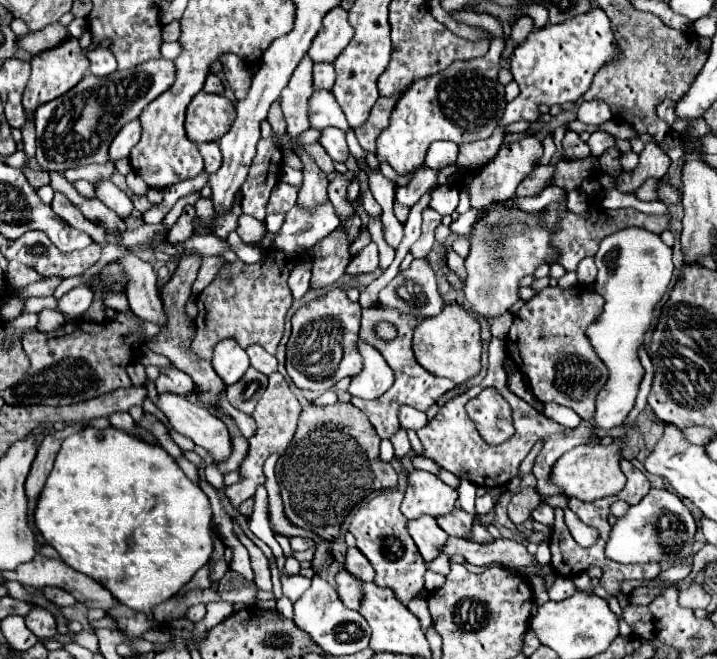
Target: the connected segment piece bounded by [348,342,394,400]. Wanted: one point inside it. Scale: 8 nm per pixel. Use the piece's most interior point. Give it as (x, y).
(376, 377)

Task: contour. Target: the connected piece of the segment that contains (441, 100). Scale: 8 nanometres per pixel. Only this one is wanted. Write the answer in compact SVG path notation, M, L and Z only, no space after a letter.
M494 38L486 56L454 62L440 74L414 80L396 102L390 126L378 136L378 160L390 162L398 174L404 174L424 164L426 152L436 140L464 144L490 138L506 106L504 84L498 82L502 50L504 42Z

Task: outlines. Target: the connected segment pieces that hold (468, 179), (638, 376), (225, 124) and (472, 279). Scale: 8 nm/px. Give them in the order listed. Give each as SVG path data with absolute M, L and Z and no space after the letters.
M526 136L522 140L504 144L498 150L498 154L494 156L494 160L490 160L486 166L482 166L482 172L476 172L476 174L466 172L460 178L460 184L472 186L472 208L488 208L492 204L510 200L514 196L516 186L524 180L524 176L536 168L536 160L542 156L542 152L544 152L542 142L534 136Z
M622 228L620 232L614 232L610 236L606 236L600 242L600 248L594 256L598 274L594 280L594 292L600 294L606 304L602 314L586 328L586 336L590 340L590 344L594 346L596 356L602 358L602 362L608 368L608 382L604 384L602 392L598 392L598 402L596 402L596 416L594 416L594 426L598 430L610 432L612 428L620 426L628 414L632 412L634 404L636 404L636 394L640 388L640 382L644 378L644 366L640 362L640 348L644 346L644 336L650 328L650 322L654 318L654 308L660 302L660 298L664 296L664 292L668 290L670 278L672 278L672 248L668 248L658 234L648 232L644 228Z
M198 92L186 112L186 136L196 142L218 142L232 126L234 104L226 96Z
M498 208L474 224L474 238L466 258L468 278L464 292L476 314L490 318L508 312L510 306L518 302L520 278L532 274L540 264L552 262L554 254L550 254L550 232L546 232L538 220L538 214L526 214L514 208Z

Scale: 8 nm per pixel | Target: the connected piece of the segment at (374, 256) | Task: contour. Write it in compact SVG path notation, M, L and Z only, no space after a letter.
M370 242L366 248L362 248L354 260L348 264L346 268L346 274L352 274L352 276L358 276L358 274L368 274L368 272L374 272L378 268L378 248L374 242Z

